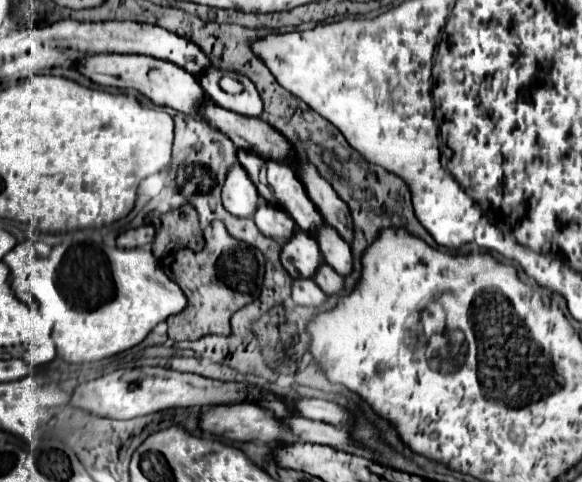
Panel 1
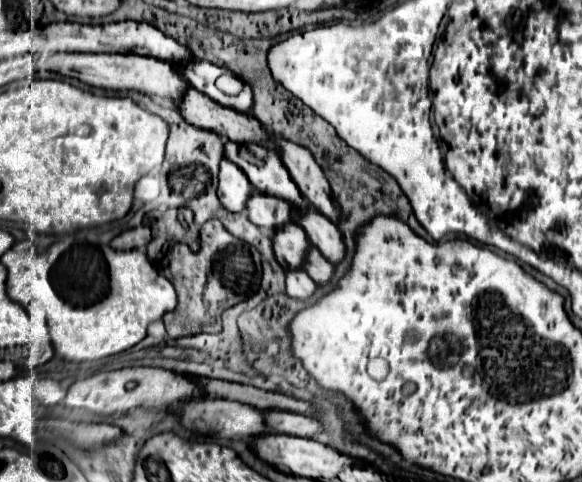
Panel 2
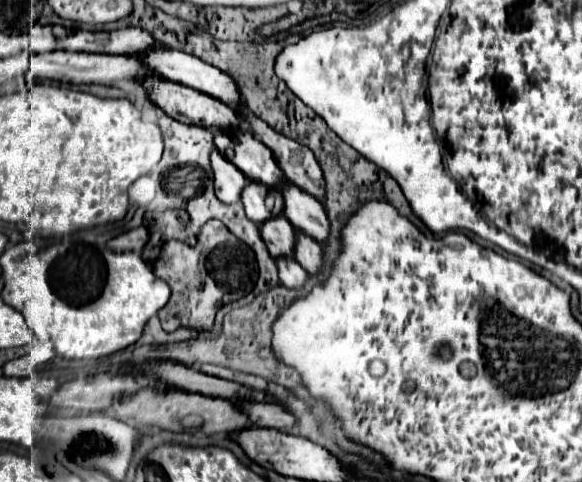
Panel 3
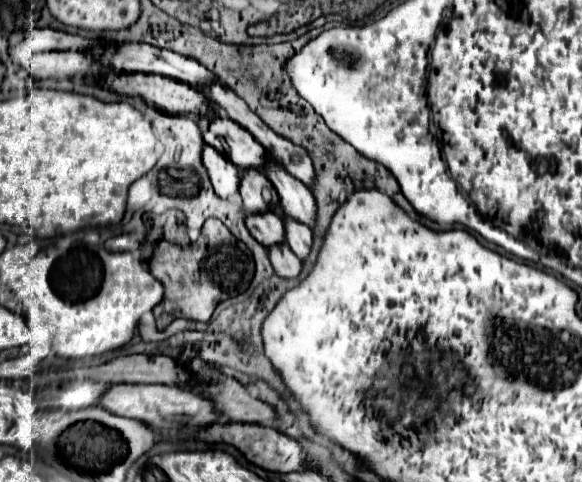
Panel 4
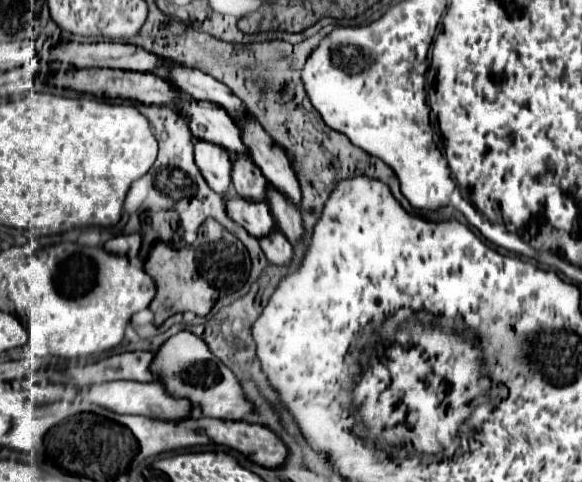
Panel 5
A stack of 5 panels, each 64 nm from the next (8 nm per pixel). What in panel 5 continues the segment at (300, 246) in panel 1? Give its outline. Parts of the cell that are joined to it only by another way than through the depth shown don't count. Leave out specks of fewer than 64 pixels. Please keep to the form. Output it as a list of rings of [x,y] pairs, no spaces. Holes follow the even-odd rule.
[[[224,194],[222,198],[224,198],[226,214],[236,224],[244,226],[248,230],[248,234],[260,238],[260,236],[270,234],[276,228],[266,202],[244,202],[244,198],[240,198],[240,196],[232,198],[230,194]]]

